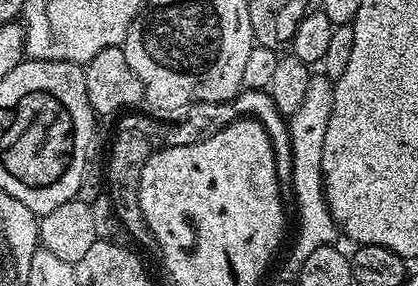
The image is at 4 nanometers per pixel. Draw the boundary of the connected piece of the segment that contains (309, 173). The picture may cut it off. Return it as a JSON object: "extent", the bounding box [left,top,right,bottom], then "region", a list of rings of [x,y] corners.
{"extent":[289,72,336,264],"region":[[[318,72],[311,77],[308,92],[300,103],[300,108],[289,115],[290,147],[294,153],[294,196],[296,207],[302,213],[302,231],[298,234],[298,243],[294,246],[295,263],[300,264],[316,248],[331,245],[335,241],[336,223],[326,206],[324,187],[322,185],[322,148],[324,132],[332,116],[334,103],[334,82],[325,74]]]}

